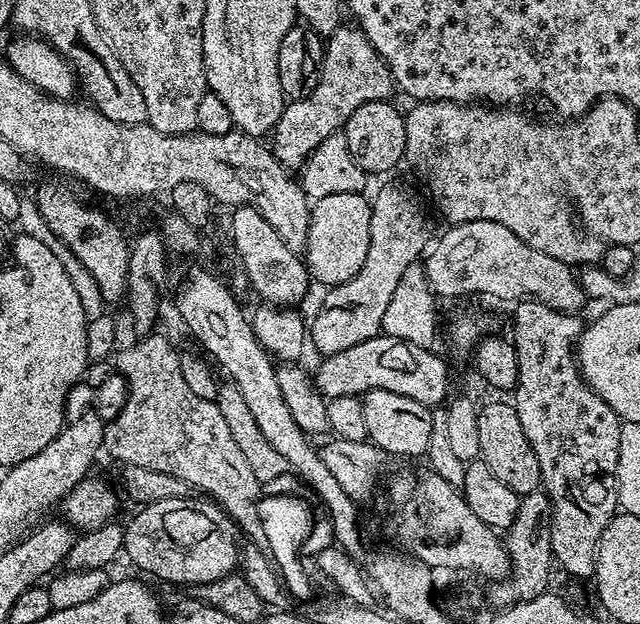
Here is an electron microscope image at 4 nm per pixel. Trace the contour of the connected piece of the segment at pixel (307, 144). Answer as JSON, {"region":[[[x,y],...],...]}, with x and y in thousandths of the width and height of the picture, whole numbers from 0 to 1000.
{"region":[[[528,43],[513,54],[505,72],[502,112],[492,139],[480,154],[452,162],[423,215],[423,237],[430,255],[453,274],[469,272],[489,247],[492,236],[517,215],[538,208],[542,191],[555,184],[567,165],[609,160],[617,131],[602,96],[586,82],[563,45]]]}

